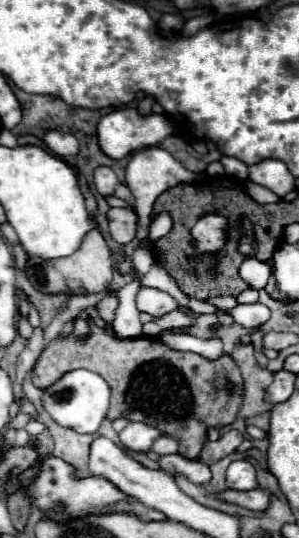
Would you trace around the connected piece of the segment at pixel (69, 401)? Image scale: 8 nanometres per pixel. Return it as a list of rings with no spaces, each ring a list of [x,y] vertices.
[[[74,369],[62,375],[54,385],[46,387],[42,393],[44,411],[62,427],[70,427],[78,433],[94,433],[106,417],[110,405],[110,387],[108,383],[88,369]]]

